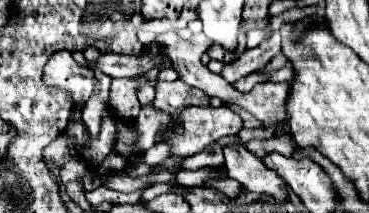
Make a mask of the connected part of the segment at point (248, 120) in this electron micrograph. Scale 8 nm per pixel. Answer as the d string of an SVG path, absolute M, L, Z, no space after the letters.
M229 105L229 109L233 109L235 113L239 113L241 115L241 119L243 119L243 127L247 127L247 129L255 129L255 127L263 127L263 123L259 121L259 119L255 119L249 111L245 111L245 109L241 109L239 105Z

